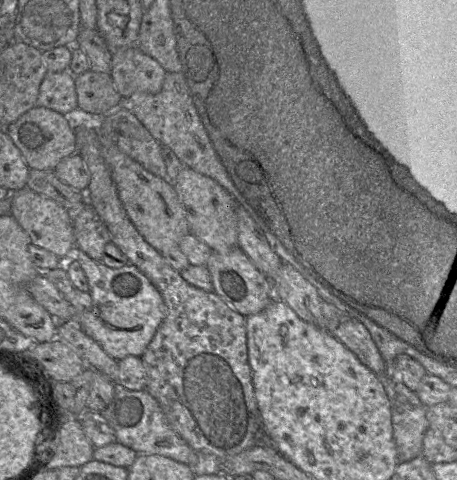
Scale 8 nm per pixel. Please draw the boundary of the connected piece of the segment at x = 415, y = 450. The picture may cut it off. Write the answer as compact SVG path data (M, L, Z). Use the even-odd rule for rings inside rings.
M379 376L390 402L393 437L399 462L407 462L422 455L423 438L429 428L427 407L416 391L399 380Z

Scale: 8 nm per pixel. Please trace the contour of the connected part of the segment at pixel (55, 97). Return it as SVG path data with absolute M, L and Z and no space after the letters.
M69 69L46 73L37 99L37 106L67 114L78 109L75 76Z

